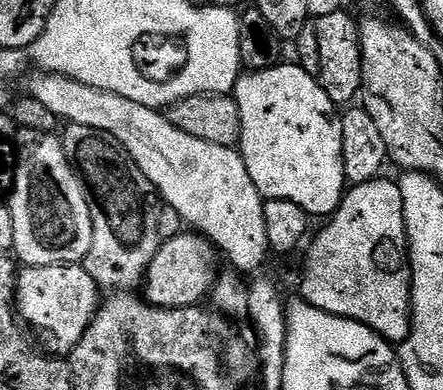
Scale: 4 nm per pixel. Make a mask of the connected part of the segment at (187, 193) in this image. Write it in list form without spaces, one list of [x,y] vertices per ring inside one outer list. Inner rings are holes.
[[[34,72],[28,94],[45,104],[63,123],[100,128],[116,136],[132,160],[136,160],[140,172],[152,180],[161,201],[176,208],[191,231],[209,238],[221,257],[235,266],[231,266],[235,271],[250,274],[265,264],[266,257],[271,257],[268,228],[264,228],[264,199],[256,184],[252,184],[252,176],[248,176],[248,168],[235,147],[196,140],[196,136],[180,132],[165,113],[136,104],[136,100],[80,84],[63,74]]]

